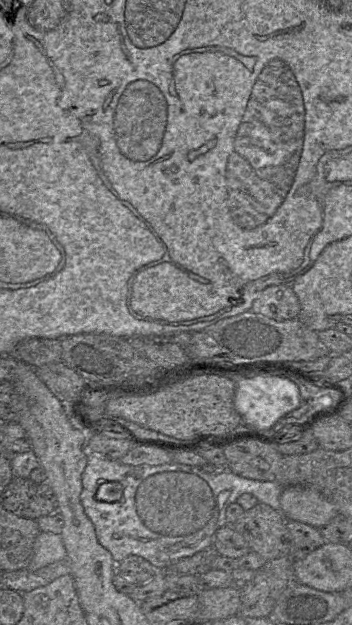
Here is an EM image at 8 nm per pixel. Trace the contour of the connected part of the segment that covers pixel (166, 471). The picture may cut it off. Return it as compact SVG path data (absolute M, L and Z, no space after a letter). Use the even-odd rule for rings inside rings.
M89 453L82 474L80 500L84 511L92 521L99 543L112 555L116 563L130 555L140 556L149 561L157 570L167 570L181 558L190 557L206 548L212 547L216 531L227 525L226 509L236 503L243 494L252 494L259 503L264 503L280 511L280 495L283 486L275 481L247 479L229 470L205 472L201 467L172 462L158 466L131 466L117 459L101 457ZM111 479L116 479L115 494L105 495L105 487Z

